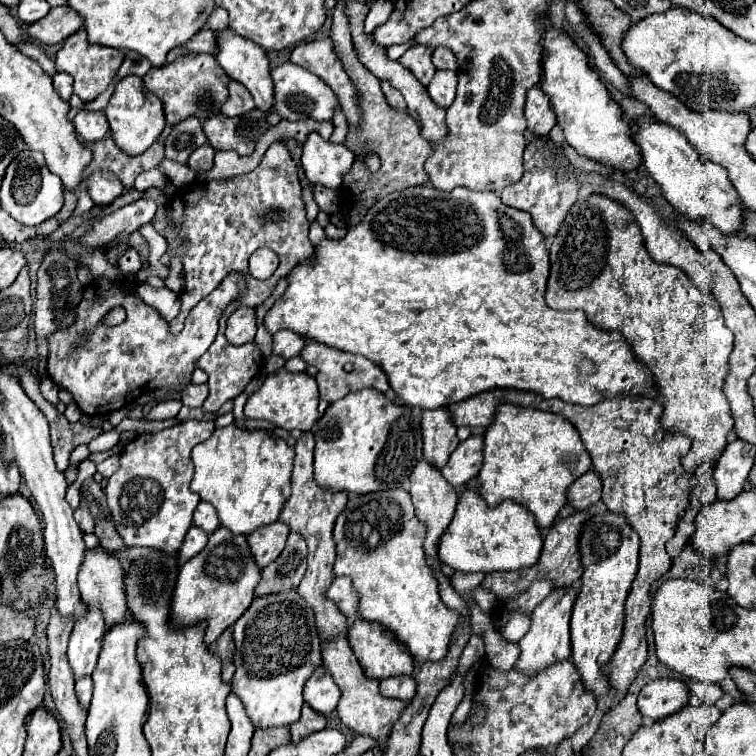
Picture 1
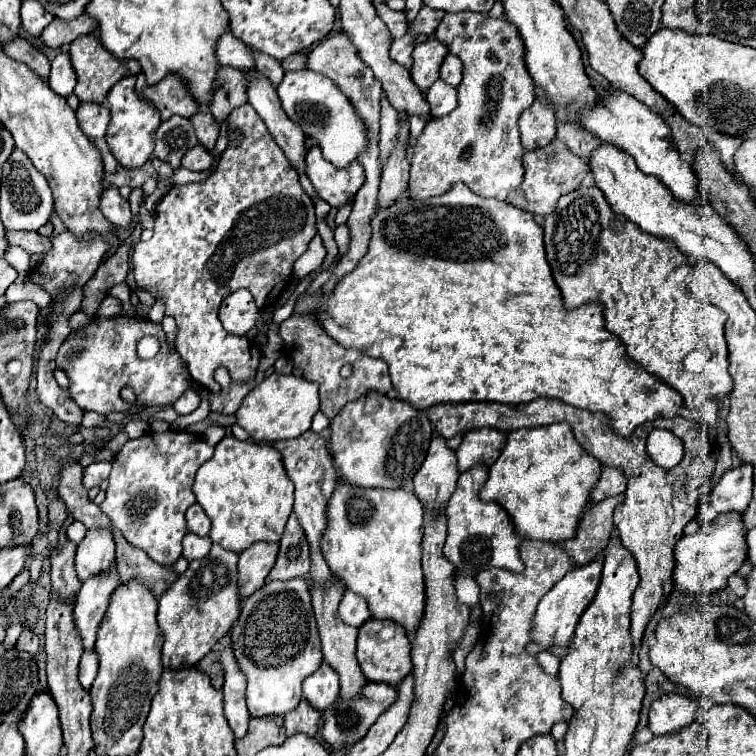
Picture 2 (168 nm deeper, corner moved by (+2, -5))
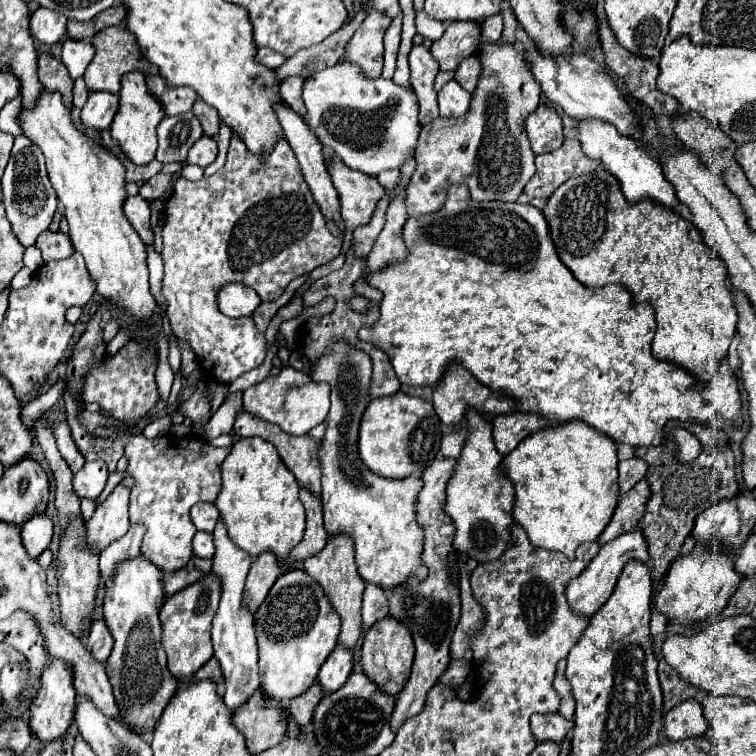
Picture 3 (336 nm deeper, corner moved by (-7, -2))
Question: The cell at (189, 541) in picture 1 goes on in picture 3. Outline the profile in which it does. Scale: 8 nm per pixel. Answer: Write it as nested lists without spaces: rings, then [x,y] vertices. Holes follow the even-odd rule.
[[[197,532],[193,538],[193,554],[199,558],[213,558],[215,554],[213,536],[207,532]]]

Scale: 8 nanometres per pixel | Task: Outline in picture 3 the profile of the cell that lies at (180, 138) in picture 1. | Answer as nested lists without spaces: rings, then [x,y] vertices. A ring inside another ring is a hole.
[[[193,112],[177,114],[173,118],[165,116],[157,126],[157,160],[167,162],[185,162],[189,148],[203,136],[201,124]]]

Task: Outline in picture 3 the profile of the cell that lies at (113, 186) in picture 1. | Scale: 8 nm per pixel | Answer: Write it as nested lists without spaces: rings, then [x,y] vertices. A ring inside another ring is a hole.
[[[139,194],[129,196],[123,204],[123,210],[125,210],[125,216],[129,218],[131,226],[139,234],[139,238],[145,244],[153,244],[153,234],[149,230],[149,202],[143,200]]]

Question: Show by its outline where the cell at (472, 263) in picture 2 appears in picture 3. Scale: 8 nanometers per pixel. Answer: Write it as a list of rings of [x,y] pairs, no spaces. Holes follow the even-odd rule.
[[[451,184],[441,210],[437,210],[433,214],[423,214],[421,218],[415,218],[415,216],[407,218],[407,222],[403,226],[403,240],[407,244],[407,258],[397,260],[395,264],[381,268],[381,272],[377,270],[377,272],[371,272],[367,276],[367,284],[375,284],[375,288],[383,292],[381,314],[379,314],[375,324],[363,326],[359,330],[359,340],[375,344],[379,350],[383,350],[391,358],[391,364],[393,364],[395,374],[397,374],[401,384],[413,386],[413,388],[435,388],[441,382],[443,374],[447,372],[449,364],[453,364],[457,360],[459,364],[463,364],[471,372],[471,376],[477,382],[481,382],[483,386],[487,386],[493,392],[501,392],[501,394],[517,400],[519,412],[535,412],[535,414],[541,414],[545,418],[553,418],[557,422],[581,418],[583,422],[587,422],[589,426],[597,428],[599,432],[611,436],[613,440],[625,442],[631,446],[661,444],[663,442],[663,426],[667,420],[693,420],[699,424],[709,424],[713,428],[721,428],[723,420],[729,424],[741,422],[741,416],[739,416],[741,400],[739,400],[737,380],[735,380],[733,372],[729,370],[729,364],[725,362],[725,384],[709,384],[709,390],[703,390],[703,386],[699,386],[697,380],[689,372],[673,366],[671,362],[655,360],[651,354],[651,340],[655,336],[653,310],[649,306],[633,306],[629,292],[625,288],[621,288],[619,284],[601,286],[597,290],[589,290],[583,284],[579,284],[575,280],[575,276],[561,264],[561,260],[555,252],[553,240],[549,238],[549,228],[547,228],[545,216],[535,206],[519,204],[519,202],[501,202],[501,200],[475,202],[475,200],[471,200],[469,188],[465,184]]]

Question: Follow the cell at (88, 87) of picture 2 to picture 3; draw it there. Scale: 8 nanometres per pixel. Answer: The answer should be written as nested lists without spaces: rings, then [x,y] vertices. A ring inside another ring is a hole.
[[[111,26],[93,36],[95,56],[85,70],[85,84],[91,92],[119,92],[123,74],[137,68],[141,52],[123,26]]]

